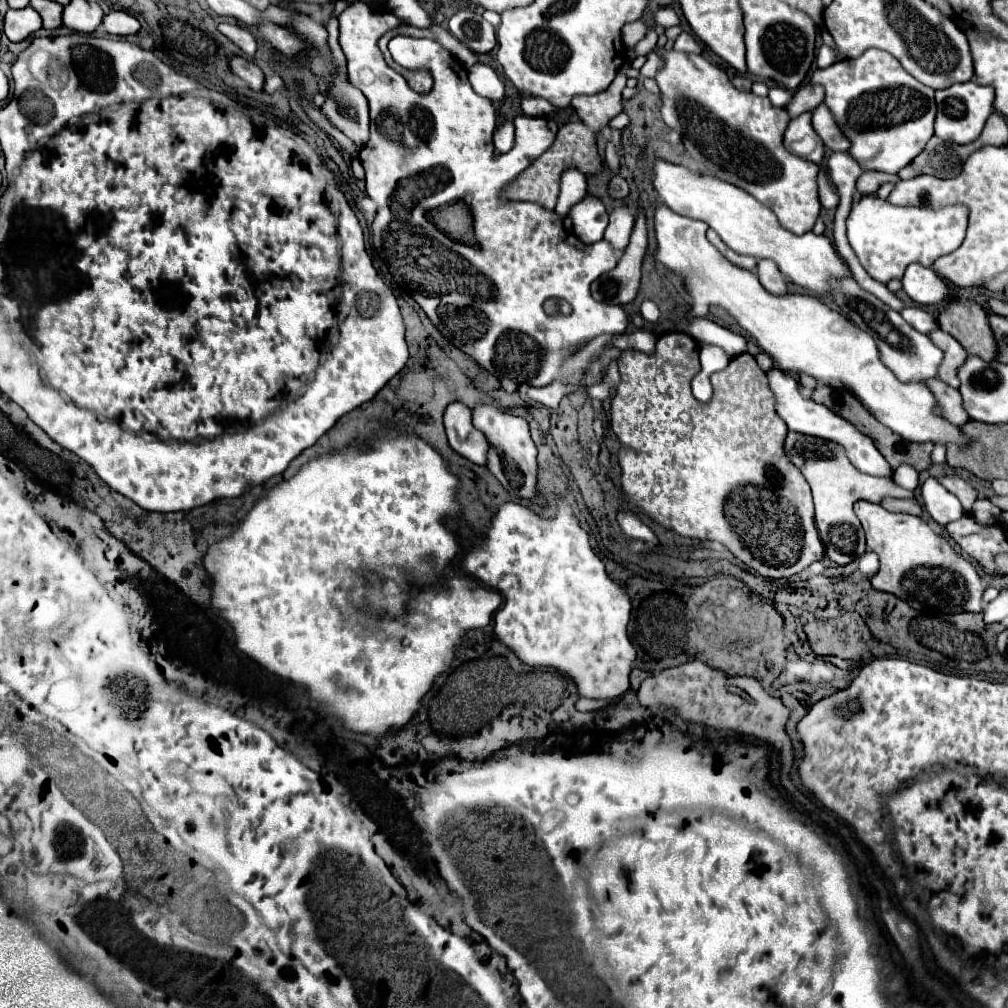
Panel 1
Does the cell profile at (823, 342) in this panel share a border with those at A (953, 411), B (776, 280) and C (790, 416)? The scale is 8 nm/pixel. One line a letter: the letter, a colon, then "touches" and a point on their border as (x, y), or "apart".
A: touches (935, 406)
B: touches (765, 287)
C: touches (785, 372)

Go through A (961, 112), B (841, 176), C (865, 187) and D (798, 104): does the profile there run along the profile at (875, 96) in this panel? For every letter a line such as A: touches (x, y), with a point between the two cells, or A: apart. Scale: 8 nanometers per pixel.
A: touches (935, 114)
B: touches (855, 159)
C: touches (880, 171)
D: touches (821, 87)

